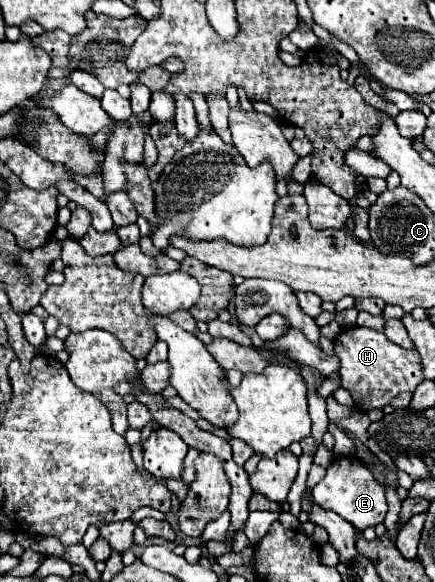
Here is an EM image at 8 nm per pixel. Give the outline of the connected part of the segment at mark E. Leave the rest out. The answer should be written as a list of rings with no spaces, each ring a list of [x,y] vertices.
[[[337,457],[327,467],[325,477],[311,489],[313,499],[323,509],[335,511],[339,517],[349,521],[355,529],[363,531],[367,527],[375,527],[383,523],[387,513],[387,499],[385,499],[385,487],[379,485],[371,471],[357,459],[357,457]]]

